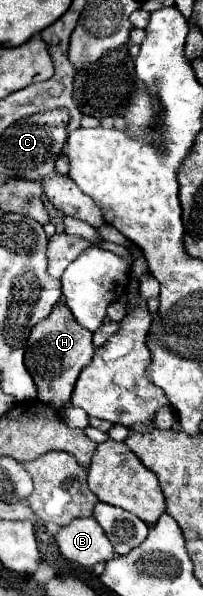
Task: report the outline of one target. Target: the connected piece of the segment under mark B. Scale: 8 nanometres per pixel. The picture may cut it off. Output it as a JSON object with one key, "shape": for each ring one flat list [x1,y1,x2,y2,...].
{"shape":[[76,518,68,526,62,526,56,534,60,554,80,566,94,566,114,556,114,548,106,538,102,526,90,518]]}

